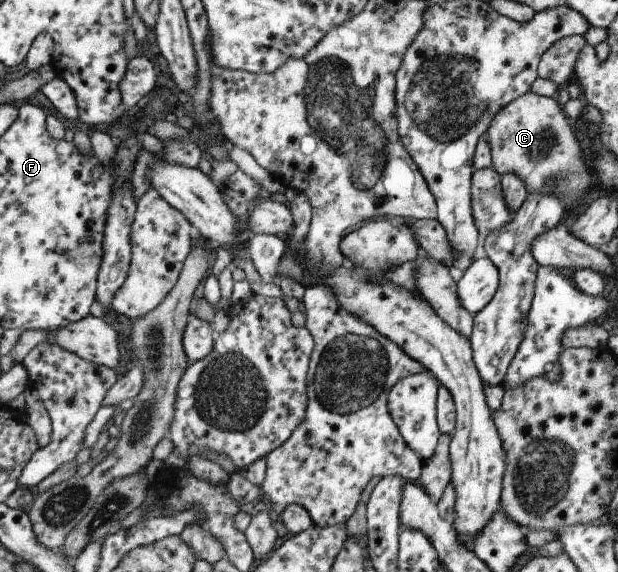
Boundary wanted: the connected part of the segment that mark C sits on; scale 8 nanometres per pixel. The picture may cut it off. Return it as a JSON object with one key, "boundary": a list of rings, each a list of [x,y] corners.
{"boundary":[[[531,91],[517,97],[506,104],[493,118],[486,130],[485,136],[491,153],[491,166],[501,176],[505,173],[516,174],[523,181],[528,193],[550,193],[561,199],[568,210],[582,204],[585,194],[595,188],[591,184],[578,141],[572,128],[572,123],[562,114],[554,98],[542,97]]]}

